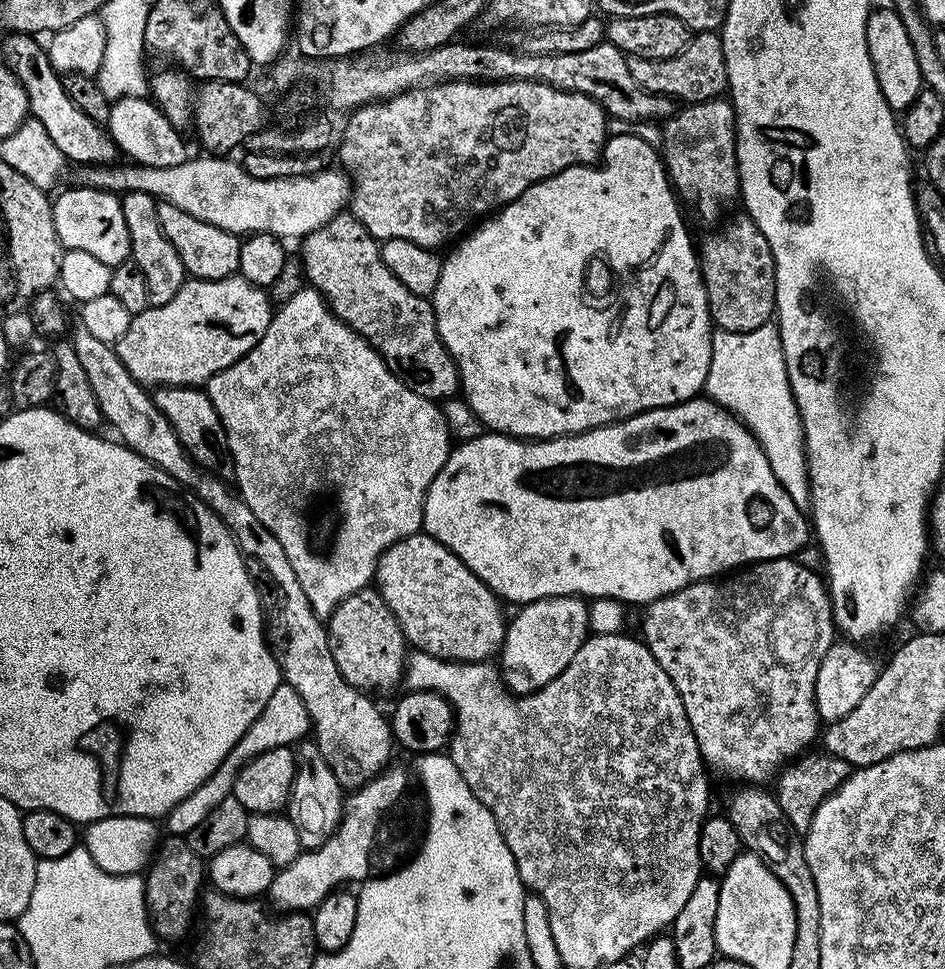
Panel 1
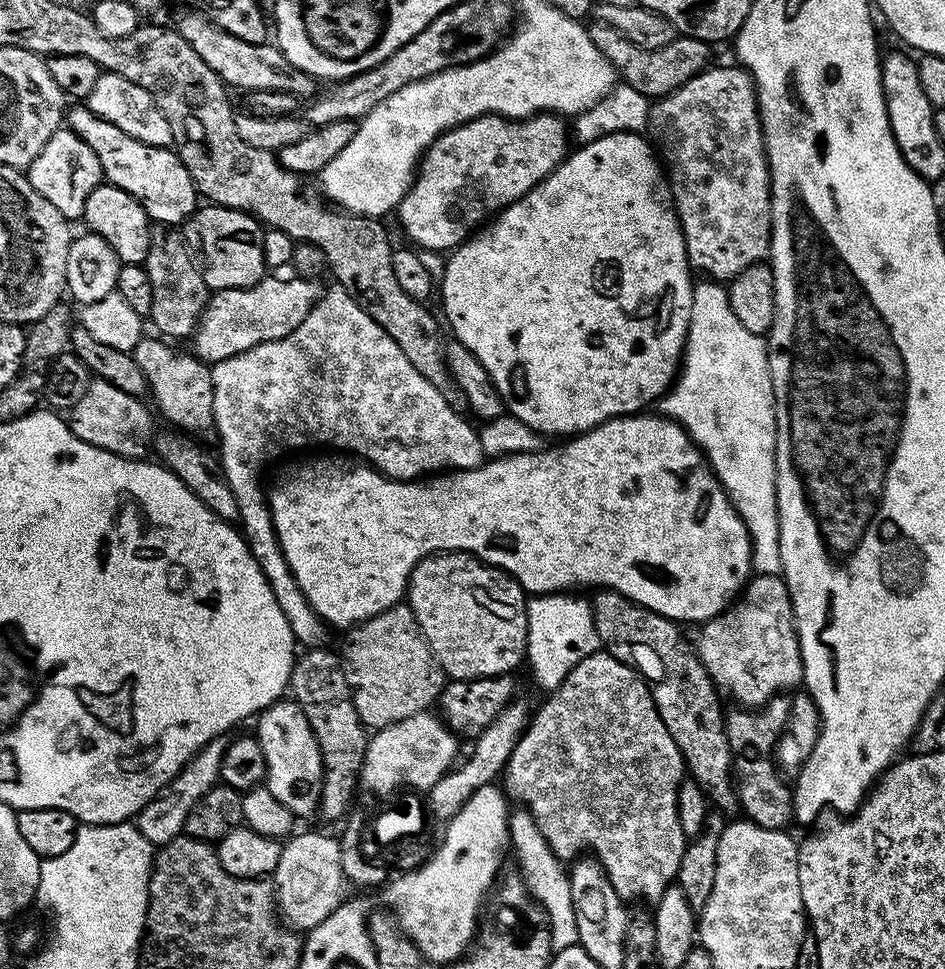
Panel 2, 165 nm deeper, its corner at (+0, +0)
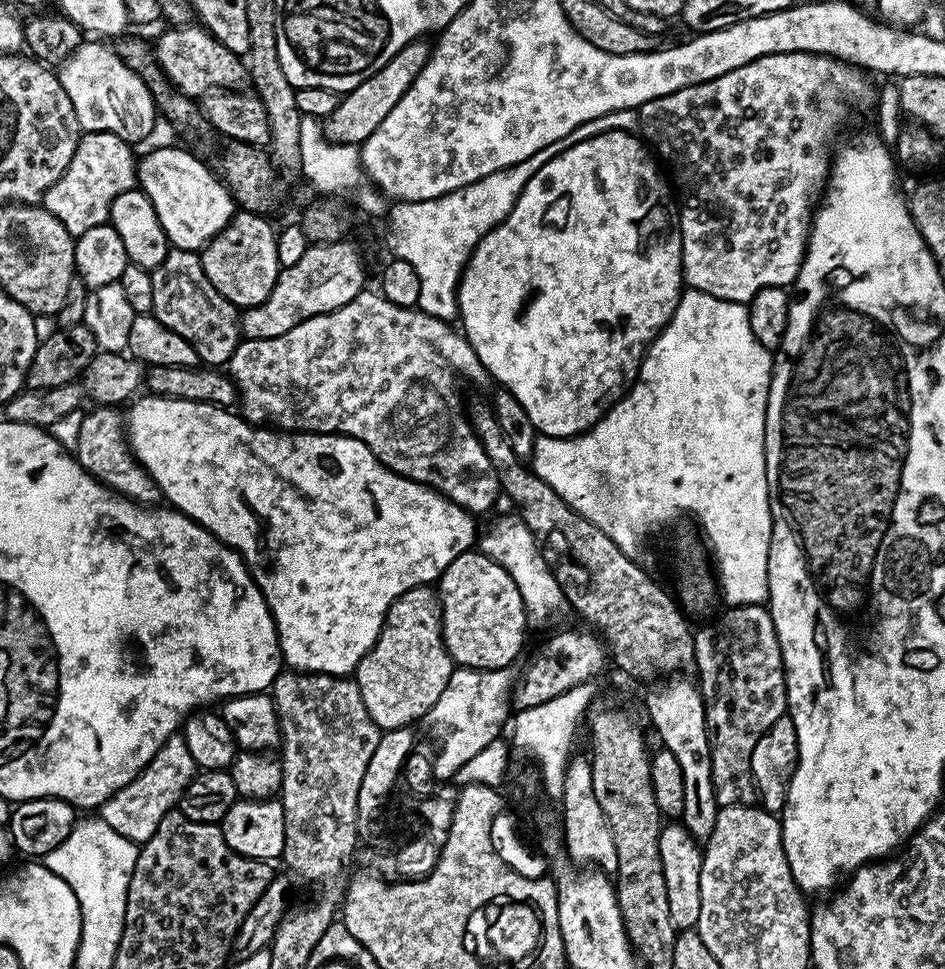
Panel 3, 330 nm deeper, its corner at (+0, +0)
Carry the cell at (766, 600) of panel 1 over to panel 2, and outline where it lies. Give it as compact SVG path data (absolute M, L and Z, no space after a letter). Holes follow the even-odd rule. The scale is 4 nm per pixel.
M756 574L749 579L742 595L729 607L727 610L720 613L719 616L713 620L705 620L703 624L699 625L696 636L696 648L694 647L694 654L702 662L702 666L708 672L708 677L712 679L712 683L721 693L724 692L732 700L737 700L737 705L743 706L748 710L755 710L768 703L773 696L783 693L784 688L792 688L795 684L799 685L804 679L804 663L800 657L800 638L796 634L796 622L792 614L792 600L788 596L788 587L785 586L783 579L779 575L773 574Z

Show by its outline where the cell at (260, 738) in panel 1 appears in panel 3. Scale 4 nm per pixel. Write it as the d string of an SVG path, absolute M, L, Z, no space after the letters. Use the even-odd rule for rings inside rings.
M183 735L170 737L154 754L154 758L122 790L118 790L98 809L99 819L105 820L110 830L128 836L136 845L144 844L158 830L158 822L167 812L179 805L186 786L198 775L194 758L190 758L190 749L186 746Z

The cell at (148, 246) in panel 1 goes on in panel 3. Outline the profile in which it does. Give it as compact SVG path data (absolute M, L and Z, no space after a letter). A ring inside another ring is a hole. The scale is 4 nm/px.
M169 247L166 258L162 258L159 266L151 269L151 273L154 282L154 306L151 315L156 316L162 326L170 326L174 334L186 338L186 342L194 346L194 354L198 354L201 365L227 365L242 339L240 317L236 305L218 294L214 282L206 278L200 252Z

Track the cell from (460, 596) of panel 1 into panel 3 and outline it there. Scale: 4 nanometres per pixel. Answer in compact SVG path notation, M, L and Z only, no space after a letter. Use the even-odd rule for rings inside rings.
M479 550L458 554L458 558L454 558L454 562L450 562L440 576L438 595L444 645L453 665L461 668L507 668L515 665L516 655L524 648L524 627L529 627L530 621L514 578L510 578L498 562Z

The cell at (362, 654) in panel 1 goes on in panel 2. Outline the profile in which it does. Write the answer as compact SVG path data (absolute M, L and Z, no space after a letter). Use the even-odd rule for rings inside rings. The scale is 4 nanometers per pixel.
M401 602L395 608L388 608L369 620L363 620L347 629L345 636L348 637L344 640L342 651L344 677L352 693L356 713L365 726L372 730L385 728L394 722L402 722L402 718L410 718L433 707L440 694L442 676L407 603Z

